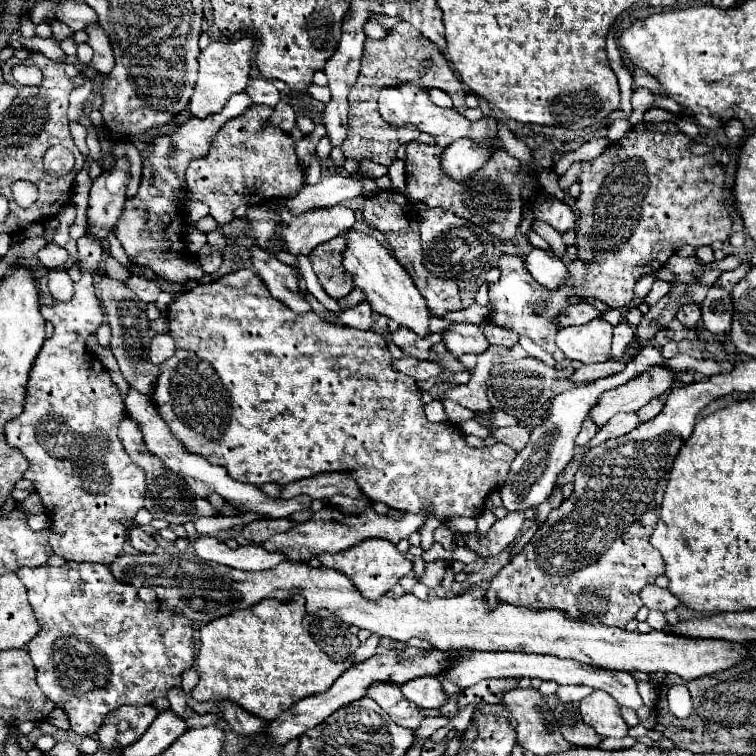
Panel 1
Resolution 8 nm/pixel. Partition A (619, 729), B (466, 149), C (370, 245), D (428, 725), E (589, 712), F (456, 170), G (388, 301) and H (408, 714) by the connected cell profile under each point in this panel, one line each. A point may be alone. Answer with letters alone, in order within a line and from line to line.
A E
B F
C G
D
H

